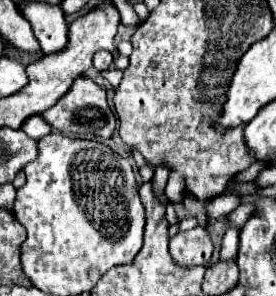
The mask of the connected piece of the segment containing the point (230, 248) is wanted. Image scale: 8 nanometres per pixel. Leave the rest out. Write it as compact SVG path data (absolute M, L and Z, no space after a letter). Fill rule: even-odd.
M229 229L223 237L219 259L221 261L235 261L237 255L237 245L239 245L239 229Z

